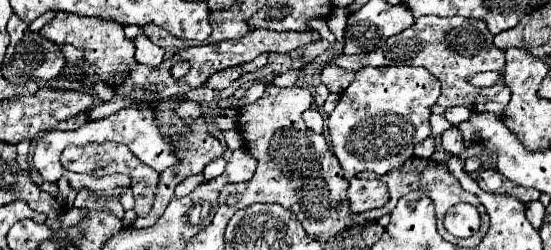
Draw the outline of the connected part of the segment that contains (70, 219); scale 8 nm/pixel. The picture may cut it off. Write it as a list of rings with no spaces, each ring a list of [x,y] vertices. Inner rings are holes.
[[[69,209],[69,211],[61,217],[61,229],[63,229],[63,233],[65,233],[65,229],[69,229],[69,225],[77,225],[77,221],[81,221],[83,215],[85,215],[85,213],[79,211],[79,209]]]

